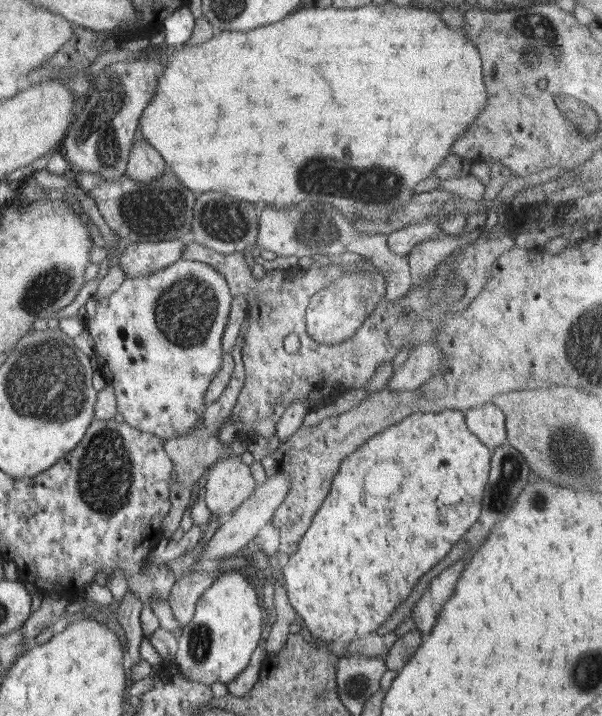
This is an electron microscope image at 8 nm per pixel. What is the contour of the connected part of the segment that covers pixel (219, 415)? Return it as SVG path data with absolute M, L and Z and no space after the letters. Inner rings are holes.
M247 316L244 317L244 323L242 323L242 327L240 327L238 341L236 341L236 345L234 345L234 349L232 349L231 355L235 362L234 371L220 398L210 404L210 406L205 407L205 411L202 414L204 416L202 424L204 425L200 425L200 429L196 429L192 432L191 430L187 431L186 434L183 434L182 436L163 440L162 447L164 447L169 454L170 459L174 464L175 471L174 481L170 488L170 502L172 502L172 508L170 508L168 516L162 521L162 536L166 539L171 538L175 531L180 527L183 513L191 500L194 485L197 484L203 473L206 472L206 469L209 469L223 456L226 456L226 454L238 457L248 450L247 443L241 439L241 437L237 437L232 440L232 442L226 444L222 443L222 440L218 437L218 432L224 423L224 418L230 416L233 412L238 400L238 395L240 395L240 391L242 391L242 387L244 387L245 366L241 356L241 348L244 334L246 334L246 328L248 328Z

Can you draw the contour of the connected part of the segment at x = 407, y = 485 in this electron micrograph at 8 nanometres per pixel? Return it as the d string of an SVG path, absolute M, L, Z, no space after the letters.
M446 409L446 412L440 414L419 414L408 416L398 424L386 428L374 437L364 441L360 448L346 456L338 473L334 476L331 488L326 499L320 504L320 508L313 516L308 531L302 537L294 554L290 554L283 560L282 569L279 575L285 582L285 592L290 605L298 612L306 628L310 630L311 635L319 642L319 648L326 648L328 651L334 651L338 647L348 645L352 640L368 634L375 634L377 628L382 622L388 619L392 610L406 600L406 596L412 592L412 586L418 582L418 578L428 572L438 560L442 560L448 550L468 532L468 528L478 521L482 512L482 497L484 486L487 484L490 471L492 451L473 433L468 430L465 414L458 409Z

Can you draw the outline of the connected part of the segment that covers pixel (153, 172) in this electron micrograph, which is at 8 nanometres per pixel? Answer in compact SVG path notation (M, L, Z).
M138 135L132 142L125 174L134 181L152 182L160 178L167 167L158 150Z

